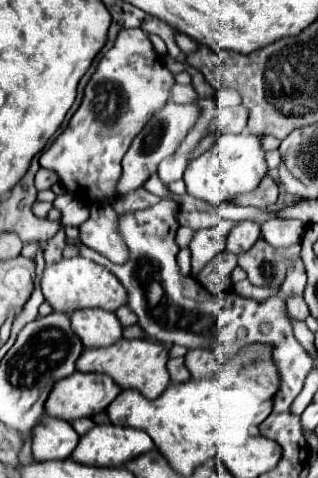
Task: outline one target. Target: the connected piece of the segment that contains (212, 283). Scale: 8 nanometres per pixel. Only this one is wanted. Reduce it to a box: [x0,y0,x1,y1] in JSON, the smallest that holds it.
[197,251,237,295]

